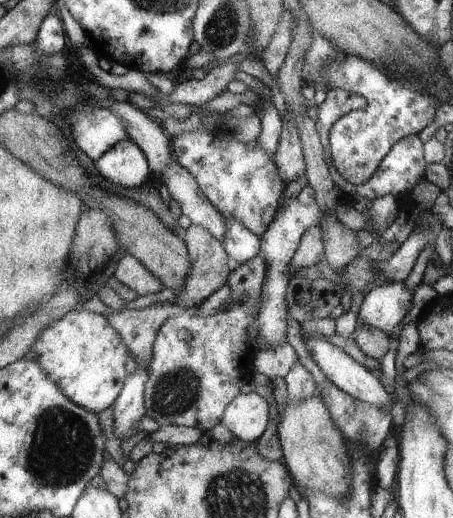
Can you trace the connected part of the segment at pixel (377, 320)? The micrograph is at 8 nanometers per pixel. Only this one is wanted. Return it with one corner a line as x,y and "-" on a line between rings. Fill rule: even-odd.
394,281
368,291
358,311
357,324
391,334
412,308
414,295
403,281

